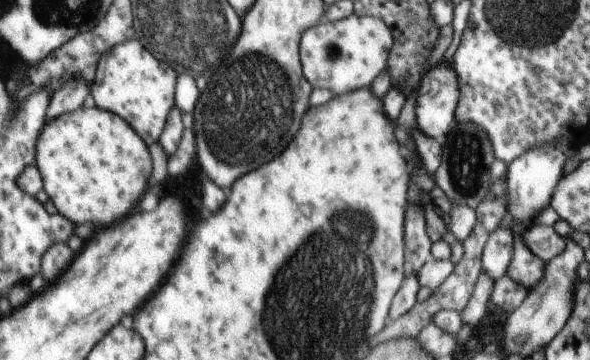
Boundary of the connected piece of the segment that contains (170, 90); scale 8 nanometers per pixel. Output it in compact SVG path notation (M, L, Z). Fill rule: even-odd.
M134 37L128 41L123 41L123 43L113 45L108 54L99 57L95 80L90 84L89 103L97 108L119 115L143 139L144 143L150 146L158 142L163 129L165 129L165 121L169 117L169 111L175 105L175 81L177 81L177 75L169 65L155 59Z

